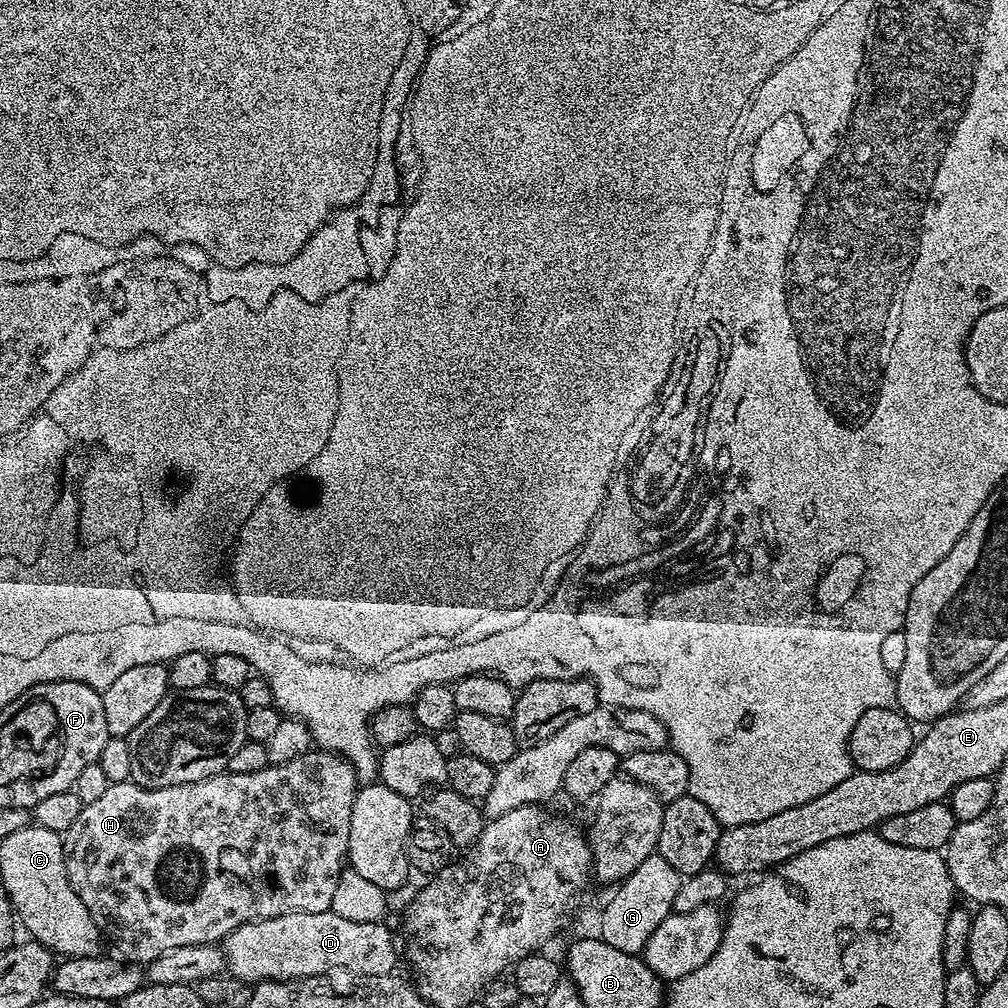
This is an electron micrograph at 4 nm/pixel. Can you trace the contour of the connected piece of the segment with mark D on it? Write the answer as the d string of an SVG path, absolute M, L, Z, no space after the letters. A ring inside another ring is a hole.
M284 912L280 916L271 916L265 920L253 920L250 924L238 926L233 932L228 933L222 941L222 951L227 971L245 982L259 982L262 980L300 980L304 976L317 976L323 972L333 970L347 970L358 976L387 976L393 971L392 968L392 932L387 928L387 923L377 922L350 922L342 918L337 912Z

